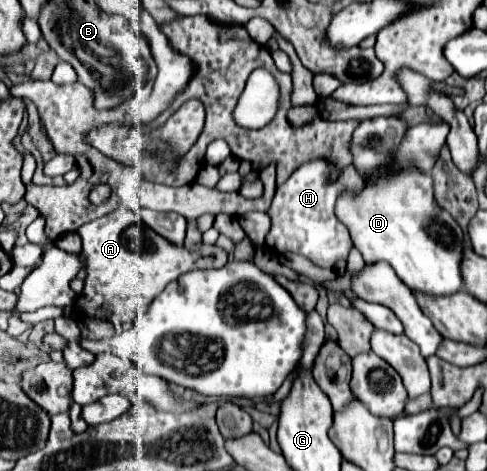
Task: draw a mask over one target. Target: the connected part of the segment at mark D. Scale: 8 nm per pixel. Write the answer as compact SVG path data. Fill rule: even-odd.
M377 117L377 119L361 121L357 125L351 137L349 151L353 155L353 167L363 177L365 185L357 193L347 191L339 195L335 203L335 215L349 229L353 245L361 251L365 261L369 263L387 261L395 269L397 277L411 289L415 287L429 295L453 295L463 289L463 279L459 273L463 231L457 225L457 221L437 205L433 197L433 179L429 173L423 173L421 169L415 169L415 167L391 169L391 157L399 147L399 143L395 141L401 141L405 137L407 127L407 124L398 117ZM383 141L393 141L393 143L387 145L387 149L383 151L381 149Z

